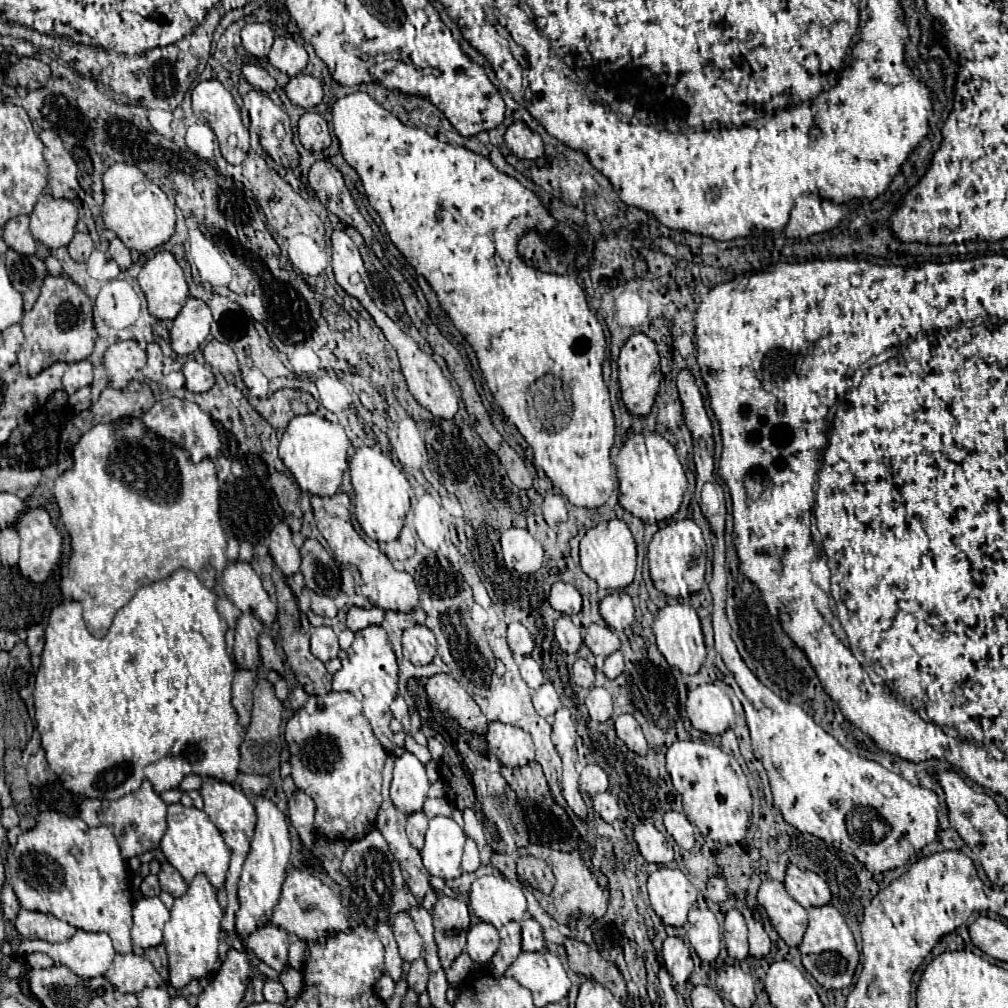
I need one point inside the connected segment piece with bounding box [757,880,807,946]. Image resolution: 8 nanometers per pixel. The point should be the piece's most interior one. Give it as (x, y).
(787, 917)

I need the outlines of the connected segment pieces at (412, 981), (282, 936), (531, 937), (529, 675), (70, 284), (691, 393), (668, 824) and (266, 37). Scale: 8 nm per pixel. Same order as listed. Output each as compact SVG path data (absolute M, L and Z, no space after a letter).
M423 958L415 960L415 962L409 966L407 982L409 982L409 988L415 990L417 994L425 992L425 986L427 986L427 966L425 966L425 960L423 960Z
M265 924L255 934L251 934L251 938L246 941L246 948L253 950L265 964L275 968L277 972L283 972L289 966L289 934L273 924Z
M527 918L523 922L523 950L545 950L545 938L539 922L535 918Z
M531 656L519 658L517 662L519 662L521 678L527 682L527 686L529 688L539 688L543 684L543 670L541 670L541 666Z
M47 276L41 294L35 306L25 312L21 320L25 340L21 344L18 363L21 371L29 370L29 376L39 374L47 366L55 362L79 362L91 356L95 328L93 328L93 314L91 302L87 294L77 286L69 276Z
M689 370L679 372L677 388L683 404L685 424L693 436L693 462L695 462L697 488L701 488L705 482L717 484L713 474L713 426L705 412L701 392Z
M667 812L663 820L665 820L665 828L673 836L673 840L681 848L691 850L693 844L695 844L695 828L687 820L687 816L681 814L681 812Z
M245 24L241 30L241 40L243 40L243 48L257 56L257 58L267 58L271 44L273 44L273 30L267 24Z

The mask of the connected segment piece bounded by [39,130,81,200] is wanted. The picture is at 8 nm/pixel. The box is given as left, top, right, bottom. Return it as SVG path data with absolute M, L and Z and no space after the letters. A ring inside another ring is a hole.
M43 130L39 134L45 144L43 156L49 166L49 188L53 198L73 200L77 198L79 182L77 182L77 164L71 154L65 150L61 138L53 130Z

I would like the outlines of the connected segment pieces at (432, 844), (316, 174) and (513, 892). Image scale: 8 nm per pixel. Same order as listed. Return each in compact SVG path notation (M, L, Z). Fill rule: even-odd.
M435 816L429 820L429 830L425 834L425 846L421 850L423 864L431 876L443 880L459 878L461 856L467 836L463 828L449 816Z
M325 160L315 162L311 166L311 170L309 170L309 186L313 188L315 196L319 198L319 202L329 212L333 212L335 216L343 218L347 224L355 226L361 232L365 244L371 246L373 230L365 222L365 218L359 214L359 210L357 210L347 186L343 182L341 172L333 164L329 164Z
M483 876L471 884L469 904L483 922L501 928L507 922L521 922L527 910L525 894L503 876Z

